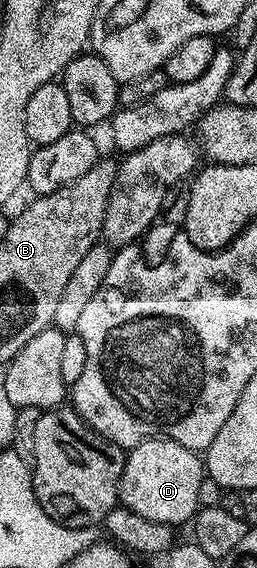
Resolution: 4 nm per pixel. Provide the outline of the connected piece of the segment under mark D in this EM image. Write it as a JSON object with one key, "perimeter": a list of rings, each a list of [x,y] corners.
{"perimeter":[[[153,436],[139,442],[125,453],[120,477],[119,505],[146,516],[146,520],[158,520],[173,528],[191,523],[200,501],[198,488],[206,477],[206,467],[197,451],[186,448],[169,438]]]}

